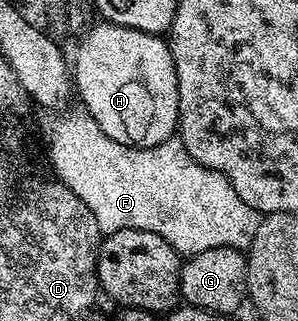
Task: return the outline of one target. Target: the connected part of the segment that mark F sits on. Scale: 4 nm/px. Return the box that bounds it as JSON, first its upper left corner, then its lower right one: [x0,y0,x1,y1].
[50,110,260,258]

